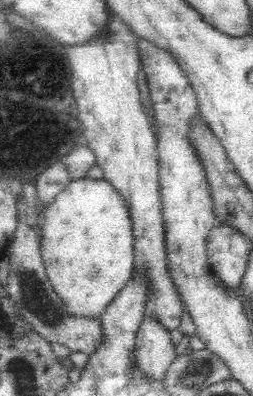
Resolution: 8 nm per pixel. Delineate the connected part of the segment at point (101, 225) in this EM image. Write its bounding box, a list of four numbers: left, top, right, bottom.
[40,179,133,318]

